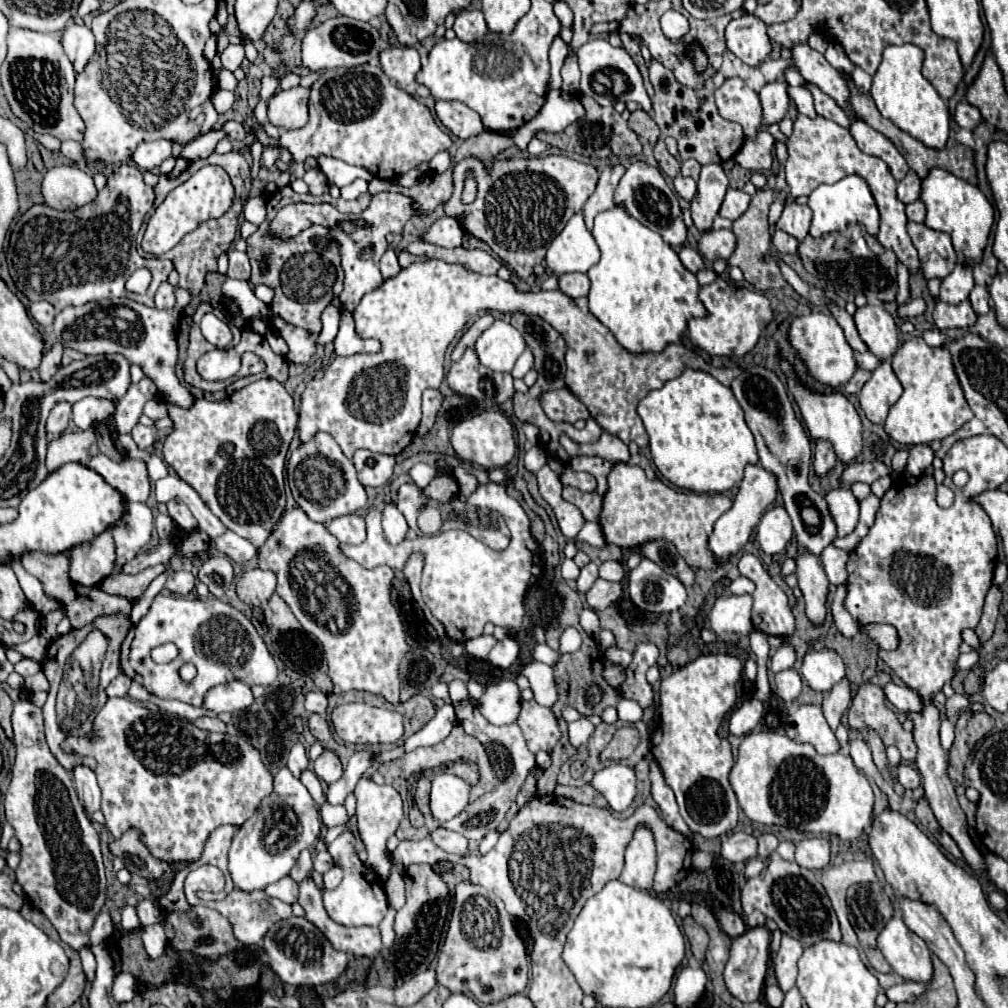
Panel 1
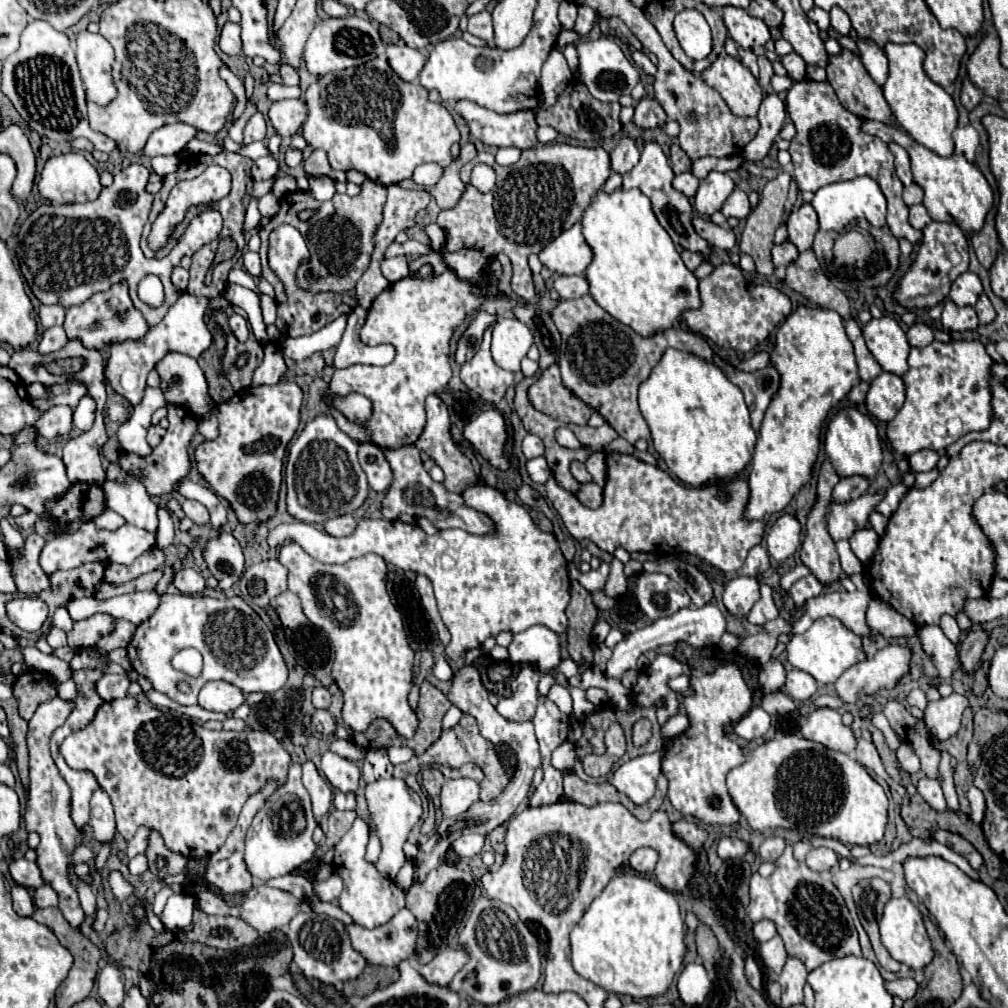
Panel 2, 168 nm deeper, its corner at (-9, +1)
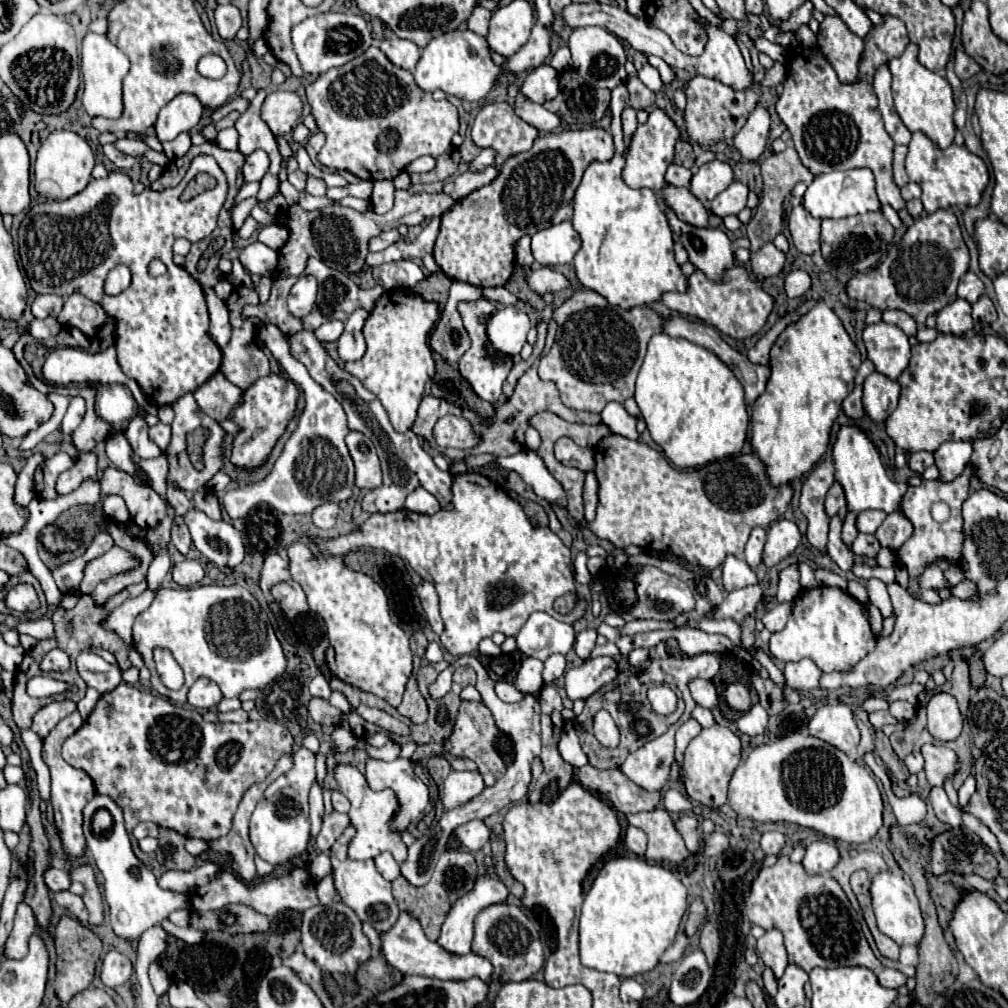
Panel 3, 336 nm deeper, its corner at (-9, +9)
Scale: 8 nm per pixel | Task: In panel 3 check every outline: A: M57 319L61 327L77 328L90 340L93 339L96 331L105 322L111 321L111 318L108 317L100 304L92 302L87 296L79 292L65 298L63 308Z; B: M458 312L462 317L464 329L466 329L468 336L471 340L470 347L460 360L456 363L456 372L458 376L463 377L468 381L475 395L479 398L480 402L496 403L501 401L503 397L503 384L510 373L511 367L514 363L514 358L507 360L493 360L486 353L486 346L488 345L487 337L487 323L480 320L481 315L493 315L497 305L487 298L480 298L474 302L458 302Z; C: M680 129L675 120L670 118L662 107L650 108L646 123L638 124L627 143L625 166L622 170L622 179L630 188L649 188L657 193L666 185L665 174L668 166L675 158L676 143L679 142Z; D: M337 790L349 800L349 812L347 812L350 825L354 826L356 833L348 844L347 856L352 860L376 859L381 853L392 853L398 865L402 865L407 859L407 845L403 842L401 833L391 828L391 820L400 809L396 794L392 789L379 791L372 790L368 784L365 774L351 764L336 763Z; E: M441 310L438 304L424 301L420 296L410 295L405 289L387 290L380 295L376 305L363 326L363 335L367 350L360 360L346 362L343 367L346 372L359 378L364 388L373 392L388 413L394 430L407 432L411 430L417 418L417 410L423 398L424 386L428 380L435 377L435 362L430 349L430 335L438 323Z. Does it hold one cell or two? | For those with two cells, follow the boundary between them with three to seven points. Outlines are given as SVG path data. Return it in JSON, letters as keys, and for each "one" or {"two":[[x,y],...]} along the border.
{"A":"one","B":"one","C":"one","D":"one","E":"one"}

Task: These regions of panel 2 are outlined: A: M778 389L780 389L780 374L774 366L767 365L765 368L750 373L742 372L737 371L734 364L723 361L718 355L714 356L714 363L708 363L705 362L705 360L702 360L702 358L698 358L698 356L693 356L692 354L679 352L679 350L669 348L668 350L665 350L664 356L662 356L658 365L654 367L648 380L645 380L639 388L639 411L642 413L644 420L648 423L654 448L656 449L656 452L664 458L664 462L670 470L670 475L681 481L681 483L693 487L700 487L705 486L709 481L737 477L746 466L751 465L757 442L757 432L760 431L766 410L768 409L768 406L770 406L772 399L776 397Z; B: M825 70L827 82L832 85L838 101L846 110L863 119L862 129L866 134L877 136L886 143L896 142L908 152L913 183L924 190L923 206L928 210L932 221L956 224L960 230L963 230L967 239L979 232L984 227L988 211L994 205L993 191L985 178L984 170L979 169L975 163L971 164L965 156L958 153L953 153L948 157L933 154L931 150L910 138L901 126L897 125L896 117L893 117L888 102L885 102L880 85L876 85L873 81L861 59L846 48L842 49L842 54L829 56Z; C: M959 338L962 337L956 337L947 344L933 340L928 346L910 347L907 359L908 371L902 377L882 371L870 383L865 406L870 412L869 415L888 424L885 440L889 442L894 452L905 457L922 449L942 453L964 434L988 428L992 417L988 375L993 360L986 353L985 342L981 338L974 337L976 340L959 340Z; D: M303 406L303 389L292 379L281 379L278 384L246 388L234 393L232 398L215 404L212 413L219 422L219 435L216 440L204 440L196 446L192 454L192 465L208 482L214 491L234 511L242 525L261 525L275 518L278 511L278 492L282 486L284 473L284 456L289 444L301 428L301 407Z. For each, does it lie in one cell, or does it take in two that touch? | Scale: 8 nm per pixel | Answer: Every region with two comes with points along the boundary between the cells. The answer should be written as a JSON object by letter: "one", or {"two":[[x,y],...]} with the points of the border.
{"A":{"two":[[714,364],[741,391],[749,410],[750,425],[756,432]]},"B":{"two":[[863,120],[867,118],[875,119],[885,125],[900,129]]},"C":{"two":[[902,377],[901,380],[905,390],[904,401],[893,417],[886,422]]},"D":"one"}

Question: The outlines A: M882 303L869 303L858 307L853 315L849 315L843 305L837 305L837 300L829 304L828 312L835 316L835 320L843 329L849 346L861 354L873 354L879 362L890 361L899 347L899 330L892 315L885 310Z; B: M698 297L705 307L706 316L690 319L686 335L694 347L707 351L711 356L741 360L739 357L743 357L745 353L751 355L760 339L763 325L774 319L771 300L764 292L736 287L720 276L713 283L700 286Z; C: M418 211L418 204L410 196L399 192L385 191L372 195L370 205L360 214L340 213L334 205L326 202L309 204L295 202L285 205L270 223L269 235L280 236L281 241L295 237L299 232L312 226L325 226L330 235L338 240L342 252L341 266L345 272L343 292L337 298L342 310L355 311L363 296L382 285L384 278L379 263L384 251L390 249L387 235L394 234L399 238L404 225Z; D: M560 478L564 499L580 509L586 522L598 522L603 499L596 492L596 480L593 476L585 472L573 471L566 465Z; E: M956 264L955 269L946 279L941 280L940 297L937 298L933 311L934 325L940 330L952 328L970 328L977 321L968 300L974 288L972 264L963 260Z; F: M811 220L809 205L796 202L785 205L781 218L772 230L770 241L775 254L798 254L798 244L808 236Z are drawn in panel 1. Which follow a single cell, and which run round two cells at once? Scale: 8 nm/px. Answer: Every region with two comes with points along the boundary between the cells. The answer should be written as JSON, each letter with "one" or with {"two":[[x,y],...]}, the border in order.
{"A":{"two":[[852,315],[856,333],[866,346],[867,352]]},"B":"one","C":"one","D":{"two":[[563,487],[571,485],[583,491],[595,491]]},"E":{"two":[[937,299],[951,304],[967,300]]},"F":{"two":[[774,228],[784,230],[800,241]]}}

